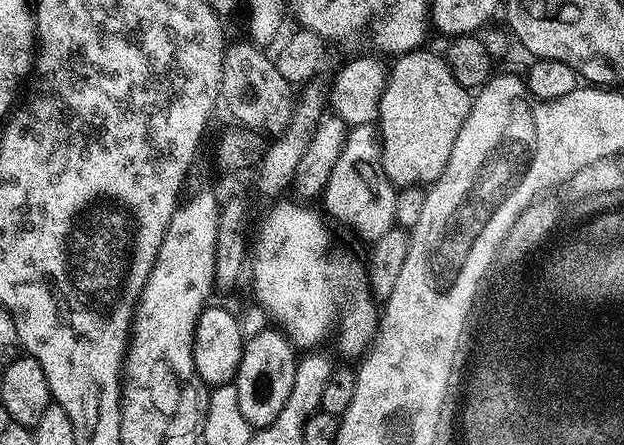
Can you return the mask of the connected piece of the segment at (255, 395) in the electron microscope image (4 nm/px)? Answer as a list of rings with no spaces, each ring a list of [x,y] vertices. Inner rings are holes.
[[[274,330],[277,331],[258,331],[245,340],[238,372],[234,375],[240,413],[244,413],[254,429],[270,427],[272,421],[280,417],[280,409],[284,409],[284,401],[288,401],[288,393],[292,393],[292,381],[296,381],[299,356],[294,355],[295,344],[281,330]]]

